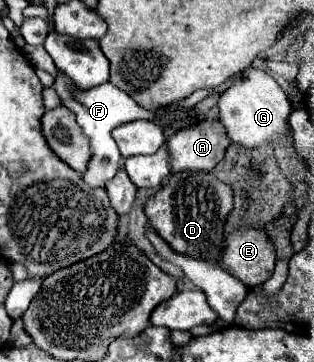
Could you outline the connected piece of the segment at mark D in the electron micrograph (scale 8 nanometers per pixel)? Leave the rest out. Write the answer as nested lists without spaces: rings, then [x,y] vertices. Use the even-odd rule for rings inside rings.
[[[173,173],[163,183],[163,187],[145,201],[145,215],[149,225],[175,253],[189,255],[195,259],[205,259],[211,261],[213,265],[219,265],[217,261],[225,251],[225,223],[231,209],[233,209],[233,191],[229,185],[213,177],[213,173]]]

